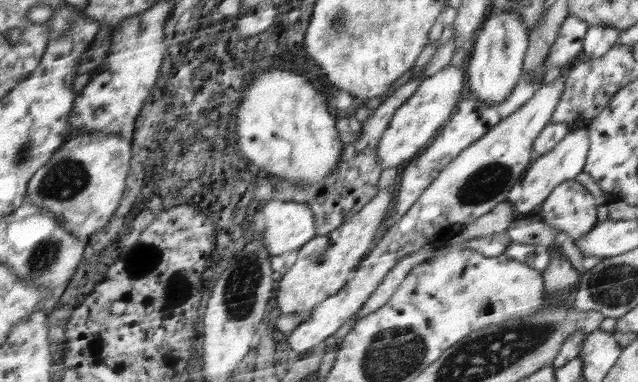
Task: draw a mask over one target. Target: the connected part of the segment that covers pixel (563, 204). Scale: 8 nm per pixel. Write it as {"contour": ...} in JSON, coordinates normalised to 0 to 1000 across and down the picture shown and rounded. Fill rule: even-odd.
{"contour":[[[897,466],[864,503],[864,518],[851,534],[848,565],[856,586],[887,610],[901,634],[936,589],[936,539],[928,508]]]}

